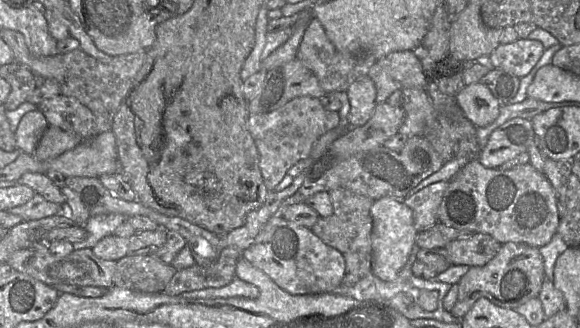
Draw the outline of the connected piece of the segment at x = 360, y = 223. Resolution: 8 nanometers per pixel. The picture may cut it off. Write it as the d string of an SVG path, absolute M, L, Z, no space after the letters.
M346 189L328 192L333 206L329 217L320 217L312 226L312 232L326 245L337 250L344 258L346 268L341 286L350 287L372 272L372 232L371 208L374 200Z

